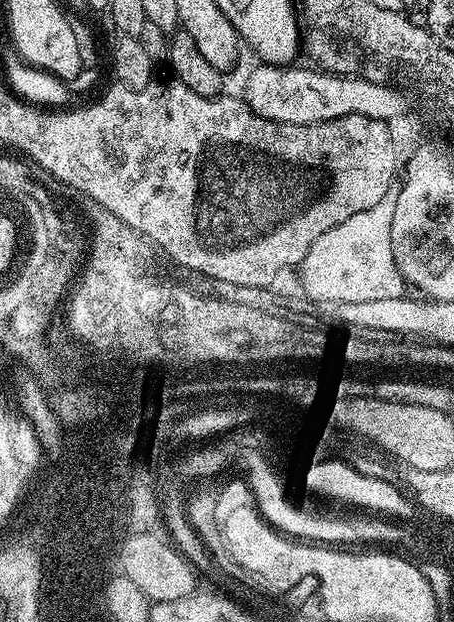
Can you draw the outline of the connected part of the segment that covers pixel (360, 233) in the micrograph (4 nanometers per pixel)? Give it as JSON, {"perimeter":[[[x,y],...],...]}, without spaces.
{"perimeter":[[[393,197],[380,200],[376,208],[368,208],[364,212],[356,212],[344,220],[344,224],[336,224],[336,228],[328,228],[312,248],[308,248],[308,256],[304,256],[300,273],[305,297],[315,303],[359,302],[360,300],[392,300],[403,297],[404,283],[402,273],[396,268],[396,260],[392,256],[392,212]]]}

